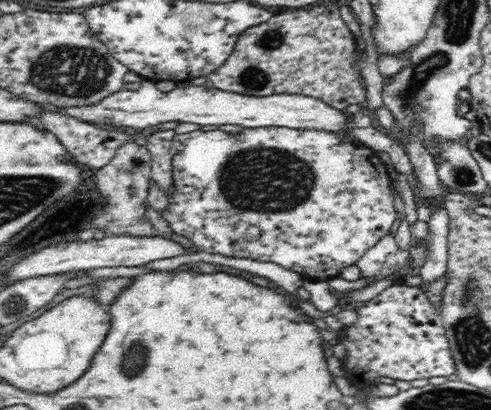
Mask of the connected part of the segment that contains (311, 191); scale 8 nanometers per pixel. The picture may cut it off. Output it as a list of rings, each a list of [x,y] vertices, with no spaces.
[[[265,126],[243,129],[236,134],[226,133],[220,129],[210,131],[199,129],[185,134],[175,134],[170,148],[174,192],[166,194],[168,208],[158,212],[169,222],[172,232],[190,240],[199,251],[220,254],[228,258],[249,258],[258,262],[272,262],[286,270],[298,273],[305,280],[326,281],[328,278],[340,276],[342,269],[356,265],[356,262],[369,249],[389,234],[392,224],[396,222],[397,215],[392,197],[394,192],[390,188],[388,166],[382,162],[378,153],[379,151],[352,139],[341,138],[334,133],[316,129]]]

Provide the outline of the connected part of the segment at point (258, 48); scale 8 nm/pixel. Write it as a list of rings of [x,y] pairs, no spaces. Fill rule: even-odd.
[[[334,4],[311,6],[276,13],[270,20],[246,30],[228,60],[207,75],[220,90],[246,96],[302,94],[345,110],[350,104],[365,104],[366,85],[361,75],[355,36]]]

